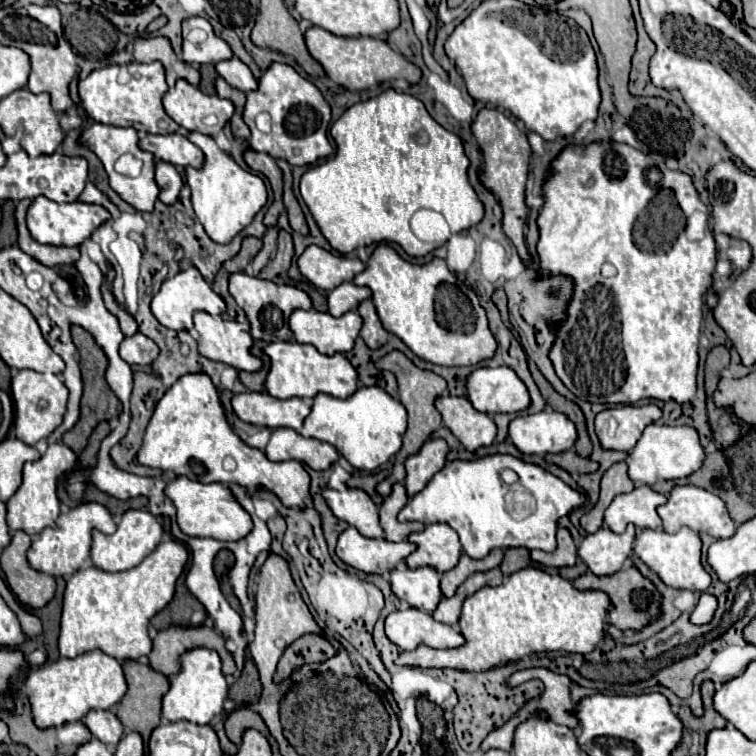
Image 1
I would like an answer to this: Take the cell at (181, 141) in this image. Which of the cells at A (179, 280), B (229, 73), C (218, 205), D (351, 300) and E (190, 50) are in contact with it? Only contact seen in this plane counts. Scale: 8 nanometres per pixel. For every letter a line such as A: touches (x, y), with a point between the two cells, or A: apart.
A: apart
B: apart
C: touches (200, 149)
D: apart
E: apart

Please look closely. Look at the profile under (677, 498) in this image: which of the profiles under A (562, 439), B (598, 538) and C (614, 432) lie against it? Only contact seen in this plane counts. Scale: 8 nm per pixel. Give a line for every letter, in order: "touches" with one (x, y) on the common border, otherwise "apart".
A: apart
B: apart
C: apart

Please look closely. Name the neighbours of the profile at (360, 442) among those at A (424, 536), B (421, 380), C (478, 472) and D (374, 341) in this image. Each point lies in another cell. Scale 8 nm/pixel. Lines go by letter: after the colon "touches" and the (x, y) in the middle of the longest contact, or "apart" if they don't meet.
A: apart
B: touches (406, 426)
C: apart
D: apart

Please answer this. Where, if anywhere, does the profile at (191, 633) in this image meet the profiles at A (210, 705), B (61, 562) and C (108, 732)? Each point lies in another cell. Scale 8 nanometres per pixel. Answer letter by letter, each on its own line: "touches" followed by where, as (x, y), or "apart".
A: touches (197, 648)
B: apart
C: apart

